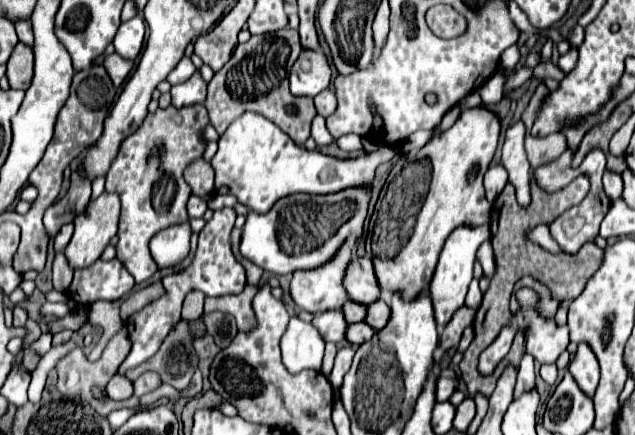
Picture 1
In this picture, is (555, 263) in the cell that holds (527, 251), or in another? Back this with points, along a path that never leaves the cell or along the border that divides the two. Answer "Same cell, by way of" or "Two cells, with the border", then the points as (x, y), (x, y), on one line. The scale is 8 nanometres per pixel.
Same cell, by way of (541, 256)

